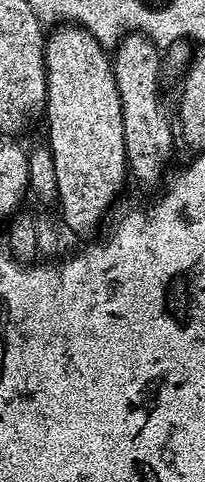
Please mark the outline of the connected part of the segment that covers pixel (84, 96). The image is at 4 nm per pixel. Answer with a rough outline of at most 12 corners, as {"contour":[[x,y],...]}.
{"contour":[[62,24],[45,43],[43,121],[57,201],[89,233],[127,181],[106,48]]}

